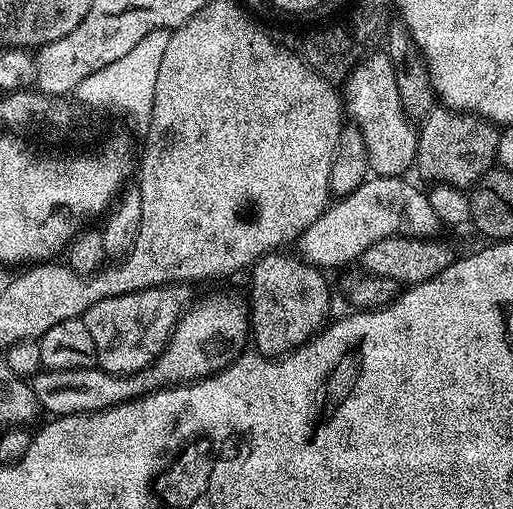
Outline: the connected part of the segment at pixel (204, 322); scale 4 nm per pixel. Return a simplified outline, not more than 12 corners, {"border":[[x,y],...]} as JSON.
{"border":[[247,301],[187,307],[144,370],[42,370],[51,417],[103,412],[215,376],[247,351]]}

